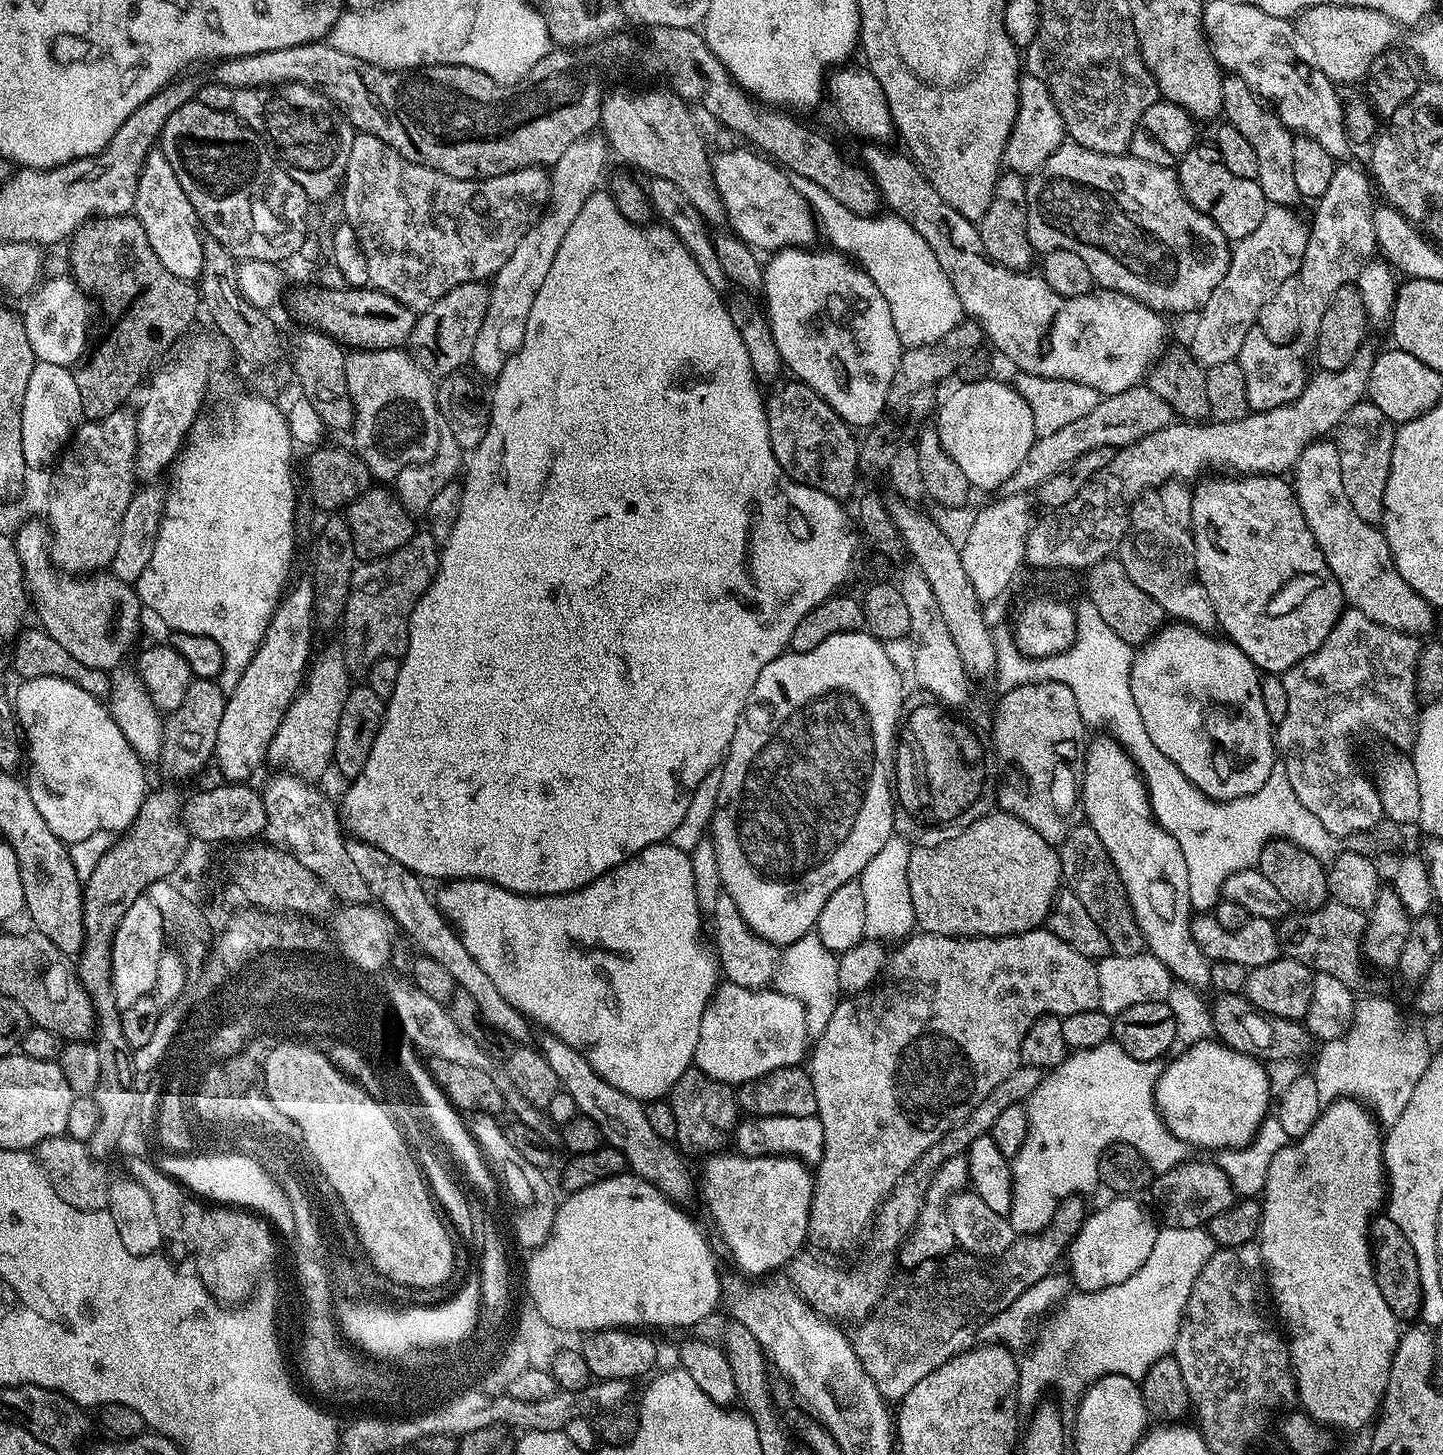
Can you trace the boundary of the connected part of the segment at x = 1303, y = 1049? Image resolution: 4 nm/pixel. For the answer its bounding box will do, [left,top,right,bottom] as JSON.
[1211,992,1310,1062]

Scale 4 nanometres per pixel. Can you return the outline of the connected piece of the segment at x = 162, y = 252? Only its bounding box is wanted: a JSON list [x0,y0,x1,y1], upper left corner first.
[134,150,203,281]

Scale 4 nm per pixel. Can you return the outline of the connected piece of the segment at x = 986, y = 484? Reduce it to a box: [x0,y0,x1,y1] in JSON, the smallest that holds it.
[934,378,1036,492]

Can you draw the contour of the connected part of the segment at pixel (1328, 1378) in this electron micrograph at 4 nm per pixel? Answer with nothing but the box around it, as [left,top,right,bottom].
[1258,1098,1402,1432]

